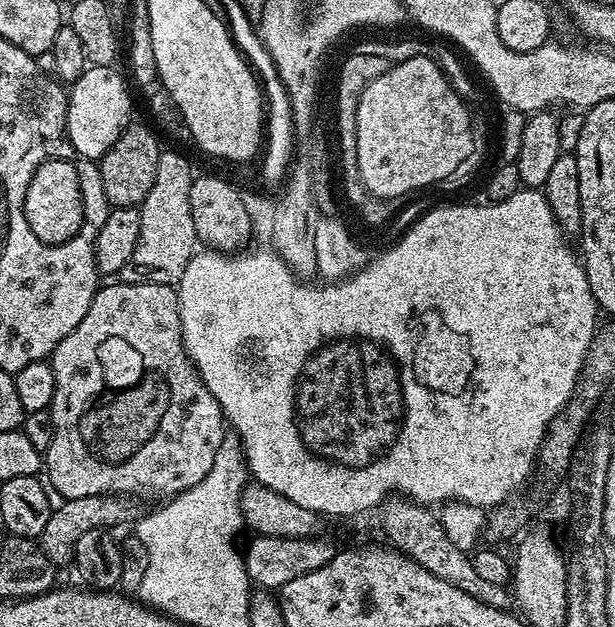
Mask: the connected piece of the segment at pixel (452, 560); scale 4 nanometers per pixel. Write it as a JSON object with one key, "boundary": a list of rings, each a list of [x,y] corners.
{"boundary":[[[388,498],[383,501],[377,515],[379,515],[379,524],[383,527],[384,534],[391,539],[389,541],[391,548],[403,553],[408,559],[414,560],[431,574],[477,598],[478,602],[483,602],[486,606],[503,609],[512,607],[512,593],[506,587],[496,586],[493,582],[477,575],[477,570],[473,569],[468,553],[453,546],[453,542],[445,538],[443,524],[428,505],[417,504],[406,498]]]}

